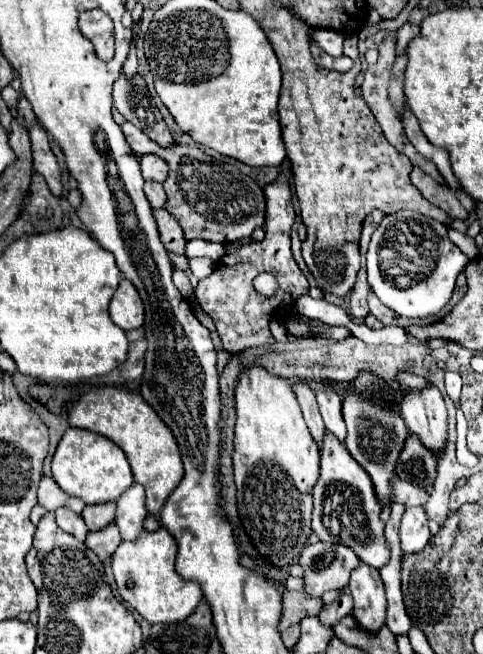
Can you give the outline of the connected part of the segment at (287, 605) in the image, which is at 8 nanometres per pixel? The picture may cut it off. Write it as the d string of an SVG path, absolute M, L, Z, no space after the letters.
M283 592L283 610L281 610L281 620L277 624L279 632L285 632L291 624L301 622L307 616L317 616L321 610L321 598L309 596L305 592Z

